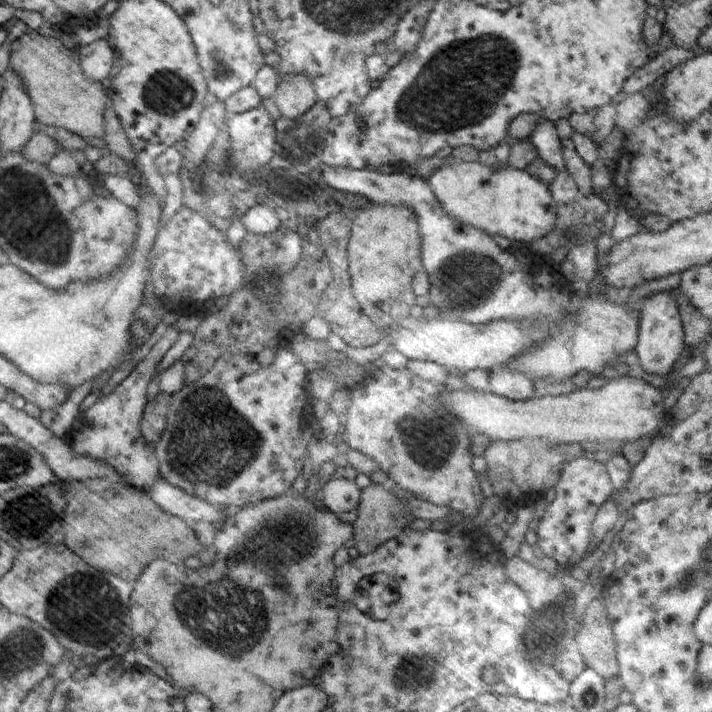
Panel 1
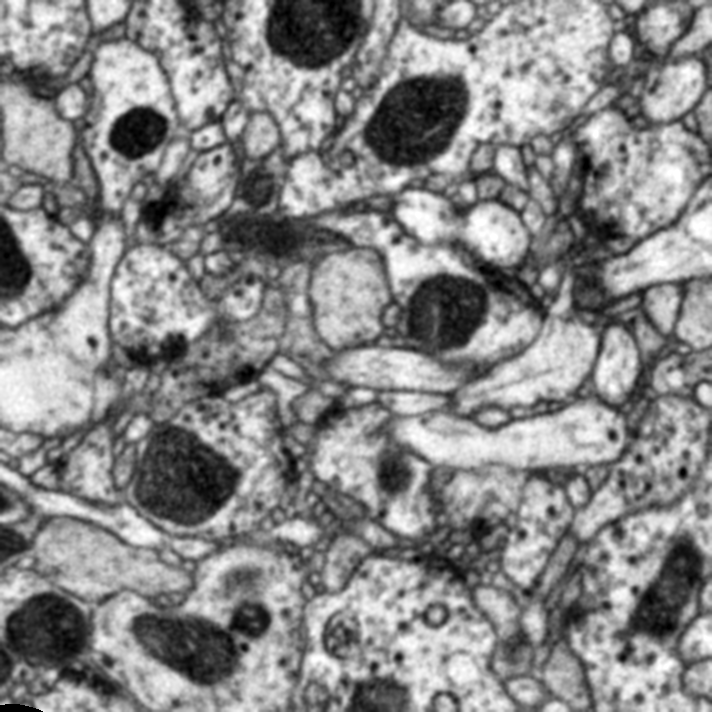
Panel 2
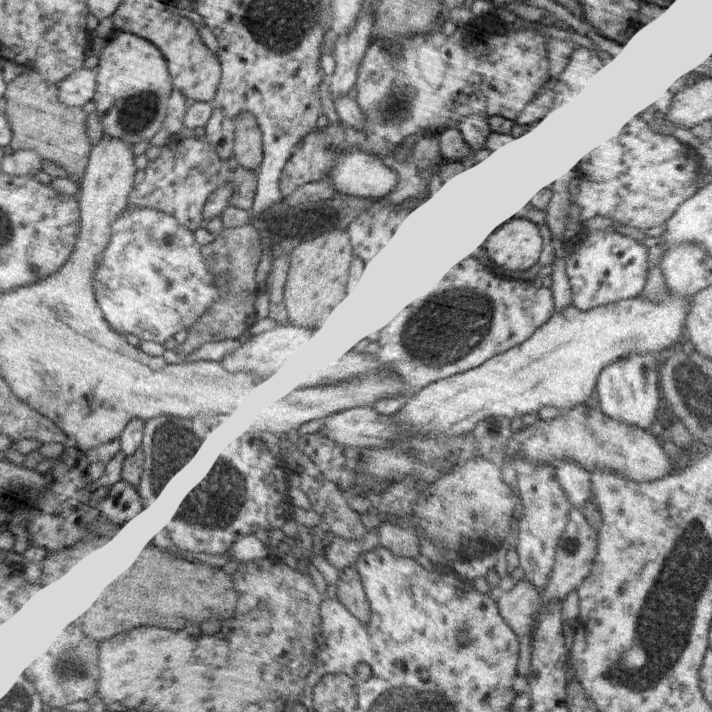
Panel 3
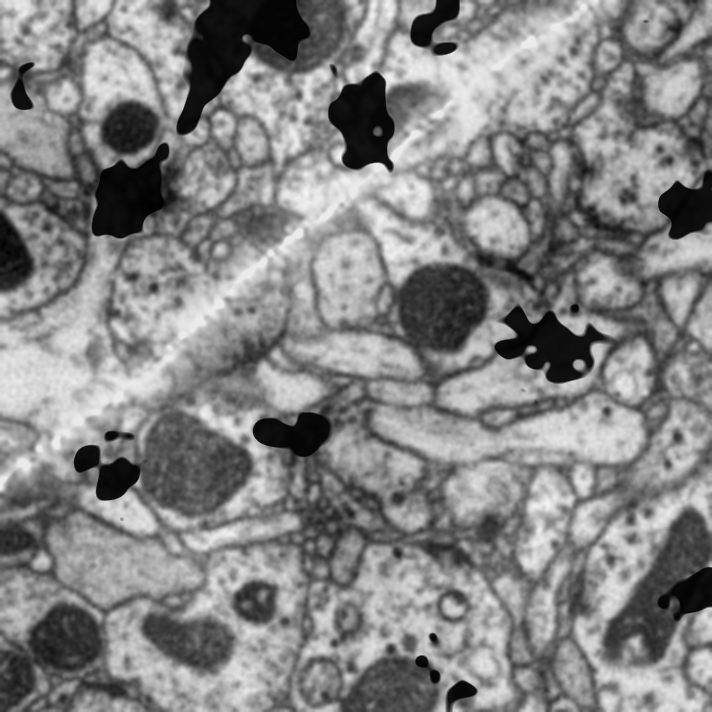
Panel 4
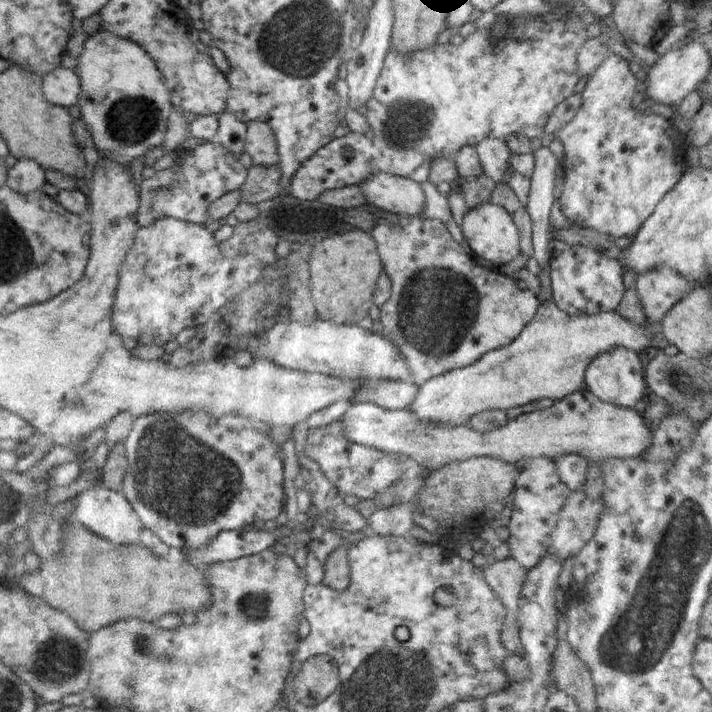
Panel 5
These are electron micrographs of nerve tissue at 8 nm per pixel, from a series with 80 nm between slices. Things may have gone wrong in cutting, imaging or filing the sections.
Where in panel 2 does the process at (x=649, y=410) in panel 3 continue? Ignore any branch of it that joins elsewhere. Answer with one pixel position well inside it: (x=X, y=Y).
(x=619, y=367)

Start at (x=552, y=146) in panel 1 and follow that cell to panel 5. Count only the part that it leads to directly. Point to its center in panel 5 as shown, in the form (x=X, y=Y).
(x=495, y=156)

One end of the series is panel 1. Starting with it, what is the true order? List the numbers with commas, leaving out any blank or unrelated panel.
1, 2, 4, 5, 3

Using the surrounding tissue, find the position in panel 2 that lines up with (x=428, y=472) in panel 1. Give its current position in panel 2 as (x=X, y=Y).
(x=397, y=502)

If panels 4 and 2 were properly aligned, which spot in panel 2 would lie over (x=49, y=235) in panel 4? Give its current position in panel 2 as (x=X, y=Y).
(x=47, y=238)

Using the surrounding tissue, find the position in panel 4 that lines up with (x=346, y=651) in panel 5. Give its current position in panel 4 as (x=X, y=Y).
(x=347, y=656)

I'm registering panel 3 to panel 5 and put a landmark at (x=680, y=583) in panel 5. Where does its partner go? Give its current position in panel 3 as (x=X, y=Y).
(x=687, y=602)

